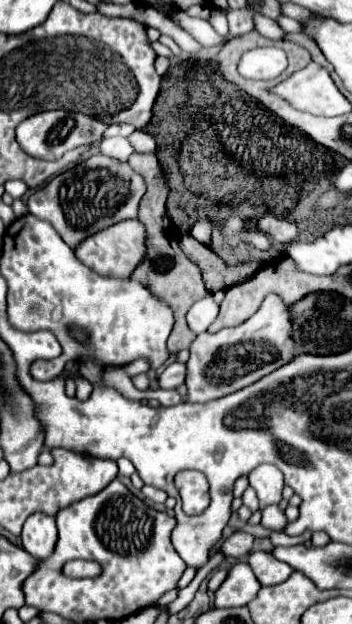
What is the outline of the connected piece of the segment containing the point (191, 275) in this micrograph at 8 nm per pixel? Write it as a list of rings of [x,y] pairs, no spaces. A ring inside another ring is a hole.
[[[153,153],[151,155],[131,155],[127,159],[127,163],[131,165],[131,169],[137,169],[137,173],[147,181],[147,193],[143,195],[143,201],[139,205],[139,221],[145,225],[145,231],[147,231],[147,251],[145,251],[145,259],[139,263],[139,267],[135,269],[131,279],[141,281],[141,285],[145,285],[155,297],[159,297],[161,301],[165,301],[173,309],[175,325],[173,325],[173,331],[169,335],[167,347],[169,347],[169,353],[175,355],[181,349],[187,349],[191,345],[191,341],[195,339],[195,333],[189,329],[185,315],[197,299],[203,299],[205,283],[201,277],[201,269],[191,259],[185,257],[185,253],[179,247],[179,241],[175,241],[175,237],[171,233],[171,221],[165,213],[167,189],[155,189],[153,187],[153,179],[155,179],[155,173],[159,169],[157,157]]]

